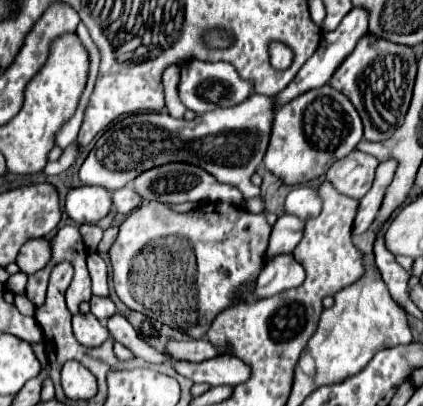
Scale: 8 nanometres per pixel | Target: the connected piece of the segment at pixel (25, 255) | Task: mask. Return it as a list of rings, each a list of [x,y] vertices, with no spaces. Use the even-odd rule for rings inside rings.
[[[33,239],[29,243],[25,243],[17,255],[17,265],[23,273],[33,275],[39,269],[43,269],[47,265],[47,261],[51,259],[51,247],[47,239]]]

